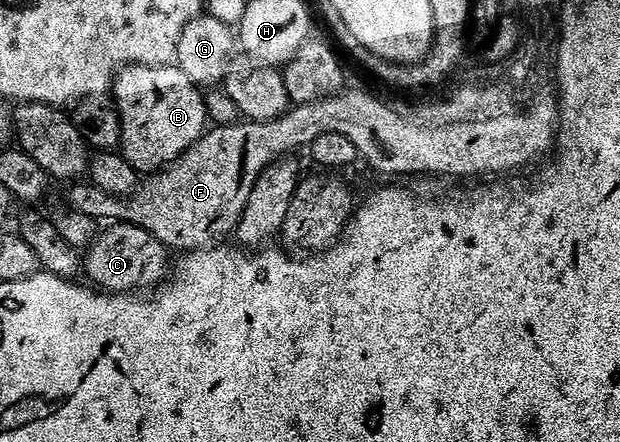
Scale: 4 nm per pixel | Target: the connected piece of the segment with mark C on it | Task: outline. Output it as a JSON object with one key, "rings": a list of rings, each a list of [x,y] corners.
{"rings":[[[122,222],[110,227],[113,227],[110,231],[102,230],[84,252],[83,271],[89,274],[88,282],[98,283],[93,285],[105,293],[137,293],[140,287],[156,288],[164,284],[171,271],[170,252],[165,244],[132,223]]]}

